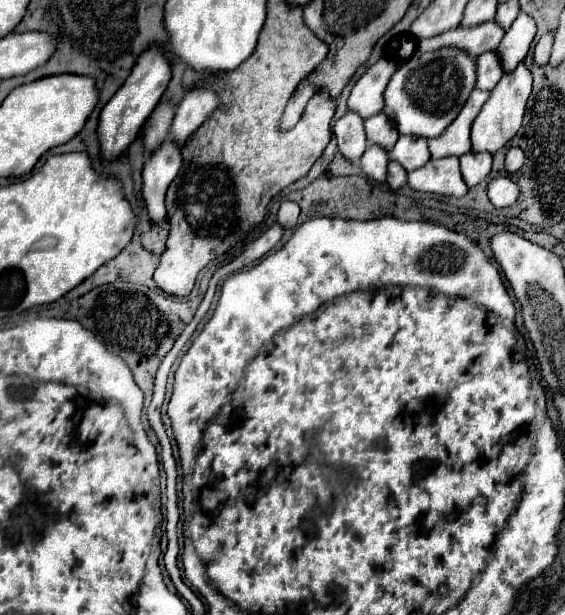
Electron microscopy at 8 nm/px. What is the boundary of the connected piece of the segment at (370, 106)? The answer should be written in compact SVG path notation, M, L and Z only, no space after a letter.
M379 59L375 65L367 69L367 73L355 83L351 95L349 95L349 111L359 113L363 119L369 119L377 113L381 113L385 99L383 91L395 73L397 63L389 59Z

